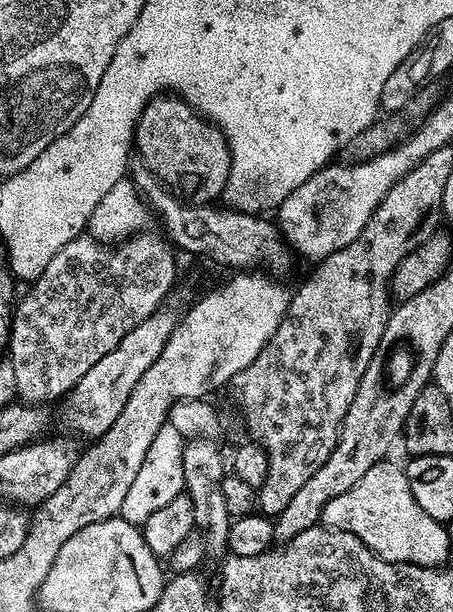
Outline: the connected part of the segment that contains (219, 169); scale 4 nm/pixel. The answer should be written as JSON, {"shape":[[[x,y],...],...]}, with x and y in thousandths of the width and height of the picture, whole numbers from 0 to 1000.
{"shape":[[[358,152],[336,160],[305,191],[296,234],[300,247],[313,252],[311,265],[395,322],[435,320],[428,317],[453,299],[472,297],[481,309],[497,304],[499,284],[508,281],[508,245],[490,212],[397,158]]]}

